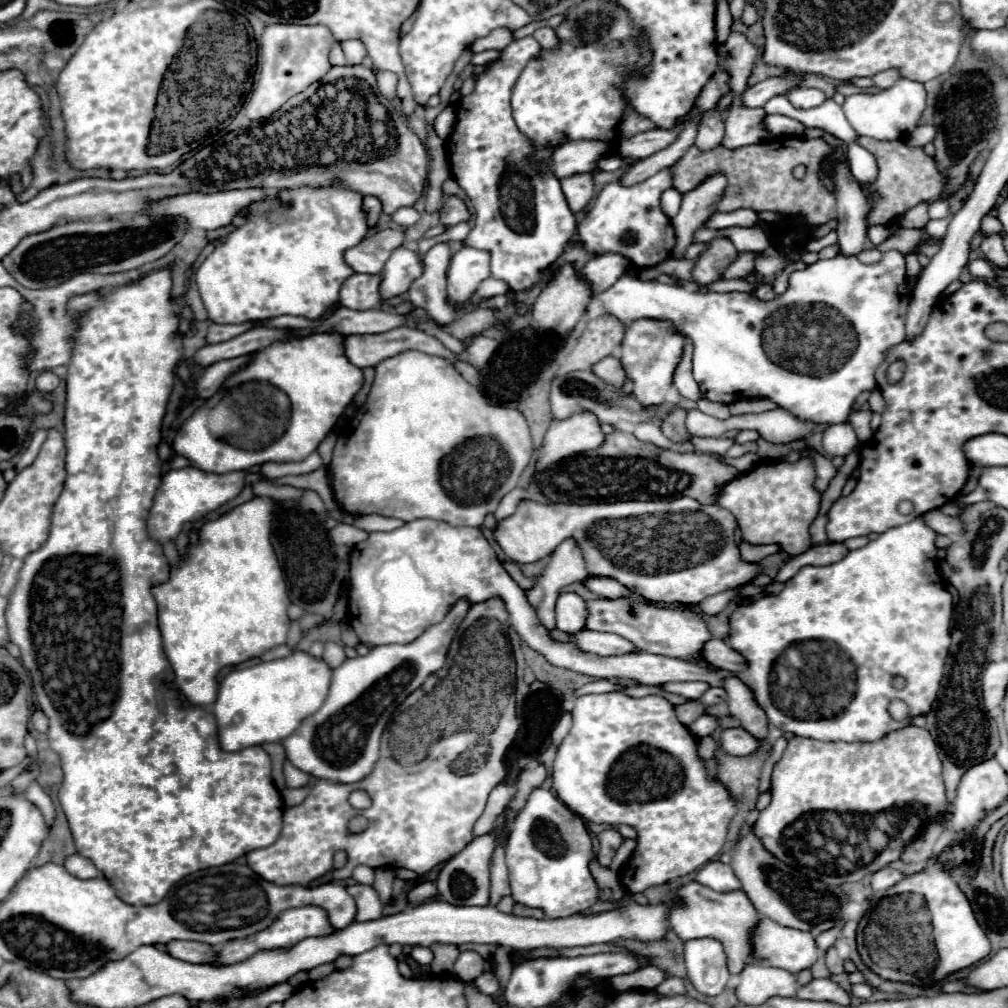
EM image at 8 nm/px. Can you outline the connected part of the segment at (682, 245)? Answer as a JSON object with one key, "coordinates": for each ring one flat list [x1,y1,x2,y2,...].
{"coordinates":[[712,175,694,191,682,195,680,213,672,219,672,225,676,229,676,247,672,251,674,259,684,259,688,245,694,243,696,231,702,229,704,223,716,213,716,205,724,197,724,189,726,177]]}

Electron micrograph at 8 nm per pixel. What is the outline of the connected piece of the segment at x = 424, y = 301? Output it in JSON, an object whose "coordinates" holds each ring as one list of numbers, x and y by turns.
{"coordinates":[[446,243,434,245,434,247,424,255,424,275,422,275,420,279,416,279,416,281,412,283,412,287,410,287,410,291,408,291,408,297,410,297,412,305,418,307,418,309,424,309,432,323,444,327,444,325,454,323,456,319,460,319,460,315,464,315,464,313,468,313,468,311,474,311,474,309,490,309,490,307,496,307,496,309,498,309,498,307,504,307,506,303,512,301,512,295,498,295,498,297,484,299,484,301,470,301,470,303,462,305,462,307,456,307,456,305,448,303,448,299,446,299,446,269,448,269,448,265,450,265,450,257,452,257,452,255,450,255,450,249,448,249]]}

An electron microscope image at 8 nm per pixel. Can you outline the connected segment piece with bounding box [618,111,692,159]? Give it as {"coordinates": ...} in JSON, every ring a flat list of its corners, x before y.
{"coordinates":[[688,111,688,115,684,115,684,119,680,119,680,123,676,123,676,127,672,127,672,131,654,129,654,131,638,133,632,139,620,139,618,153,622,157,646,159,648,155,654,155,656,151,662,151,664,147,668,147,668,143,672,143,672,139,676,139,676,131,680,131,680,127,684,127,684,123,688,123,688,119,692,119,692,111]]}

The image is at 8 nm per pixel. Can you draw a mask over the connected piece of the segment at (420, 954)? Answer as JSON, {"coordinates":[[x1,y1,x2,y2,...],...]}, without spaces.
{"coordinates":[[414,947,410,955,412,955,414,961,420,963,420,965,430,965,434,958,432,949,428,949,428,947]]}

